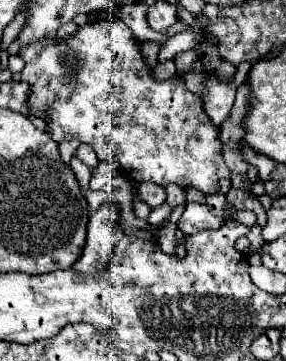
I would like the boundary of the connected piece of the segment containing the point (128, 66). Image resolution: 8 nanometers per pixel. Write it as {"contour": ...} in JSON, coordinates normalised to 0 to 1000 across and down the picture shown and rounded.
{"contour":[[[364,53],[364,58],[336,58],[336,64],[301,64],[301,69],[280,69],[273,86],[238,102],[238,108],[140,108],[140,114],[119,114],[112,125],[84,125],[70,136],[70,158],[84,163],[84,191],[77,191],[77,224],[91,224],[105,235],[105,274],[98,274],[98,291],[112,302],[133,302],[133,307],[154,307],[168,324],[161,324],[161,363],[175,368],[175,380],[196,391],[196,396],[217,396],[217,391],[245,391],[245,385],[273,385],[280,396],[301,396],[301,402],[322,402],[322,413],[336,418],[343,440],[371,440],[371,446],[392,446],[406,457],[420,457],[441,485],[476,501],[476,507],[497,507],[497,501],[531,501],[531,507],[552,507],[566,518],[608,507],[636,524],[692,524],[720,540],[734,535],[755,535],[769,524],[762,501],[769,496],[804,496],[804,468],[790,463],[783,440],[776,440],[776,396],[769,396],[769,363],[734,341],[727,319],[713,313],[706,302],[706,274],[657,252],[650,235],[643,235],[643,219],[636,213],[608,213],[608,219],[587,219],[587,224],[545,224],[531,213],[531,191],[510,180],[510,163],[497,158],[490,136],[483,136],[483,119],[476,108],[462,102],[462,86],[413,53]]]}

